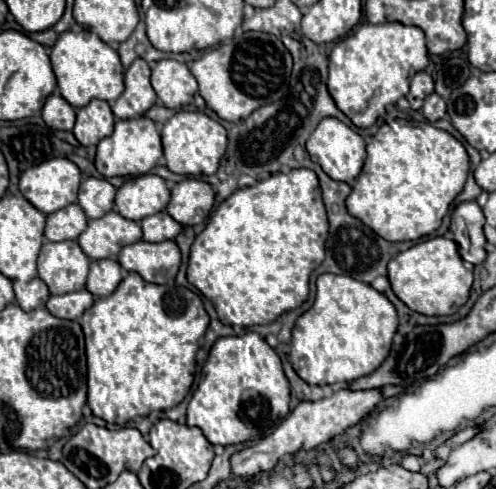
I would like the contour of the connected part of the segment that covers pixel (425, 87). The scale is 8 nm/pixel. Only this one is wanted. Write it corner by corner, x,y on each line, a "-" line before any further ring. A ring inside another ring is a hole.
418,72
412,78
410,92
406,96
408,102
410,102
410,106
412,106
412,110
420,110
422,104
424,104
424,98
428,94
432,94
432,92
434,92
434,80
432,80
432,76
426,74
426,72

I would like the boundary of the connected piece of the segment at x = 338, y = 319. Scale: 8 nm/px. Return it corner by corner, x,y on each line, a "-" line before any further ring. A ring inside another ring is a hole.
322,274
316,280
314,306
294,324
290,362
308,384
352,382
374,372
384,362
396,328
396,308
384,294
350,276

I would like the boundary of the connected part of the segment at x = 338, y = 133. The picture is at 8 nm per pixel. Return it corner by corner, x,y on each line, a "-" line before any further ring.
324,118
316,130
310,134
306,142
306,150
312,158
312,162
320,164
322,170
332,178
346,184
354,184
356,176
360,174
364,160
366,160
366,144
358,132
354,132
350,126
340,122
338,118

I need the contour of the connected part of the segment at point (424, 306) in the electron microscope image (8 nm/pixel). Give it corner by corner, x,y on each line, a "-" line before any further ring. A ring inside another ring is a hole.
436,236
414,244
388,262
388,280
394,294
414,312
426,316
454,314
470,296
472,272
464,268
454,240

